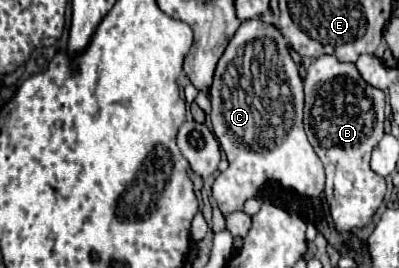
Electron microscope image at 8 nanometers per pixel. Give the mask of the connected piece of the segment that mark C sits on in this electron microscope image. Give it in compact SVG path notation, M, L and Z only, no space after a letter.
M259 18L241 22L235 36L229 40L223 56L217 62L213 86L209 88L211 98L211 124L223 152L227 154L227 170L221 172L213 184L213 198L219 210L227 216L231 212L243 210L247 198L253 198L265 182L279 182L285 188L297 190L303 196L319 196L325 188L323 164L311 148L303 130L303 80L297 72L295 62L289 56L289 46L283 34L261 22Z

